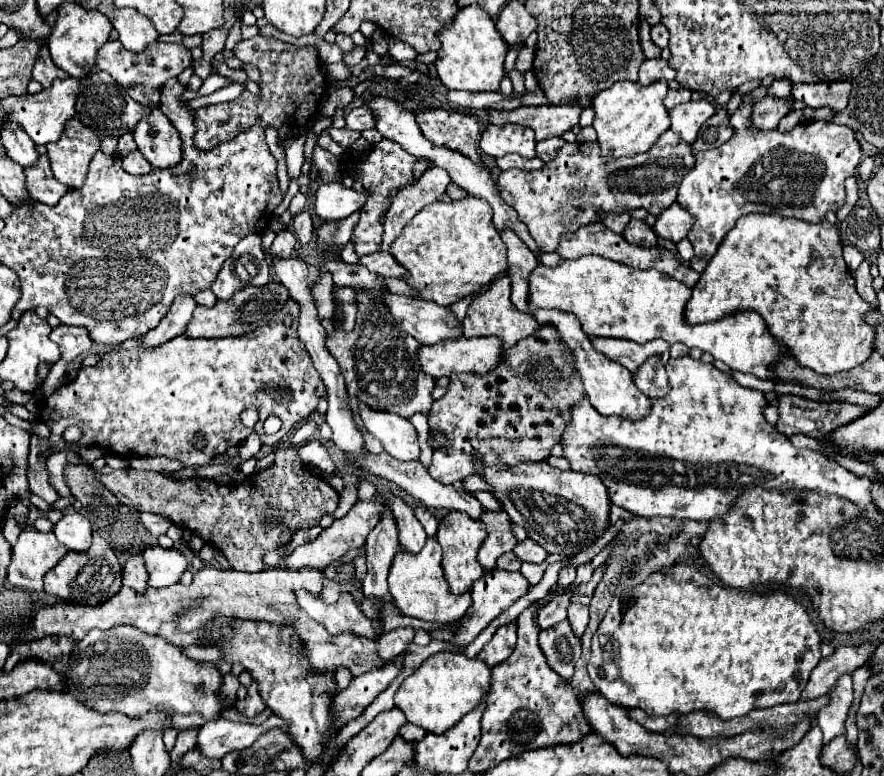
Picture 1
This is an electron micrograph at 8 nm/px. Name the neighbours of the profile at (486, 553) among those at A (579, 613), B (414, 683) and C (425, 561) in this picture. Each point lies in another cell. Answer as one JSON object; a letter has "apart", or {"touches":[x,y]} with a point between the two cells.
{"A":"apart","B":"apart","C":"apart"}

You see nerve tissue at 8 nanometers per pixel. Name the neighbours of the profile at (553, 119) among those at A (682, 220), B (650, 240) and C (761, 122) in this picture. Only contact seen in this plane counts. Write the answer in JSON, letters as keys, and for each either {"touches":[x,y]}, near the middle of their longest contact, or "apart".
{"A":"apart","B":"apart","C":"apart"}

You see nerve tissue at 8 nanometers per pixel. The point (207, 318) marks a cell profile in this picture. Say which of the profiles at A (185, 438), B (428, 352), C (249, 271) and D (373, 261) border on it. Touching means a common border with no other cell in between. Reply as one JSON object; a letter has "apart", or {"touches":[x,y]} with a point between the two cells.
{"A":{"touches":[227,336]},"B":"apart","C":{"touches":[243,289]},"D":"apart"}

